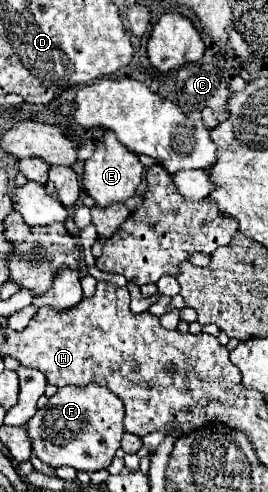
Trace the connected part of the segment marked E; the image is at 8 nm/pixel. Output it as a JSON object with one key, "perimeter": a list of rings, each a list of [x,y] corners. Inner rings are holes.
{"perimeter":[[[104,131],[104,137],[94,143],[94,153],[84,165],[84,189],[94,199],[96,205],[106,207],[112,203],[124,203],[128,197],[134,195],[136,187],[142,181],[142,163],[136,153],[132,153],[128,147],[124,147],[112,131]]]}

